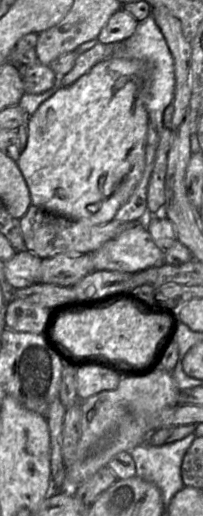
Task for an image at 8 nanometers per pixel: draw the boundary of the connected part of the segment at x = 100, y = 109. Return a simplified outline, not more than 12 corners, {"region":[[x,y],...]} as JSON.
{"region":[[112,56],[27,121],[32,205],[114,220],[141,180],[147,66]]}

